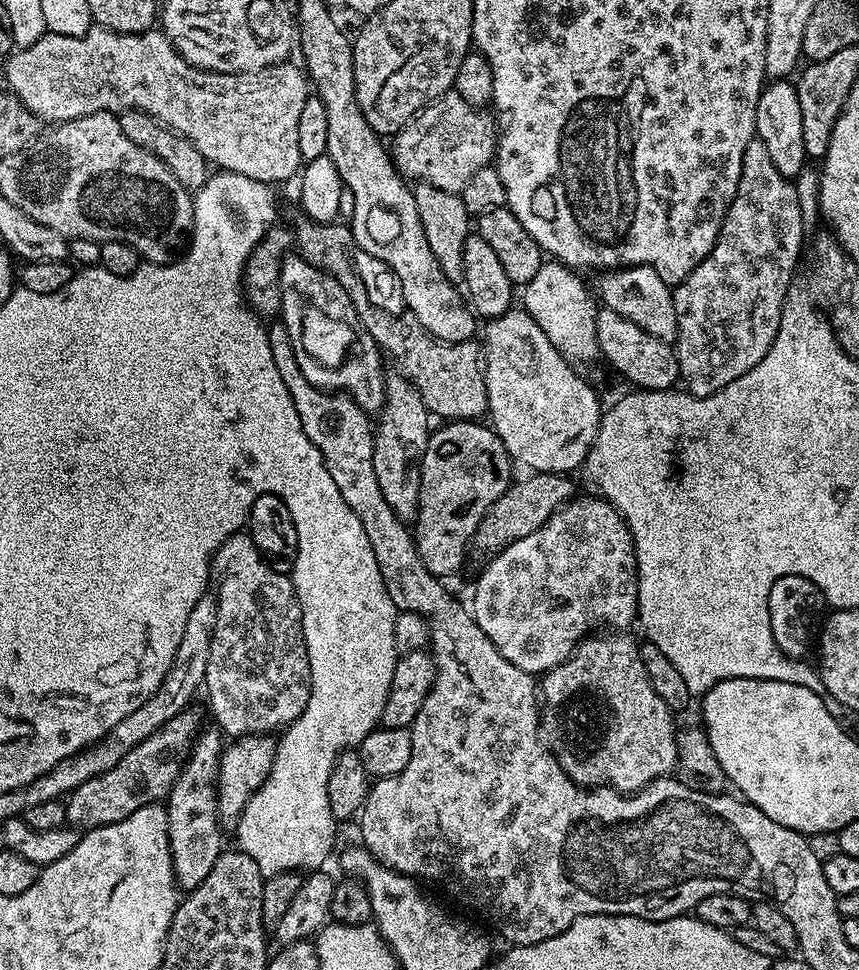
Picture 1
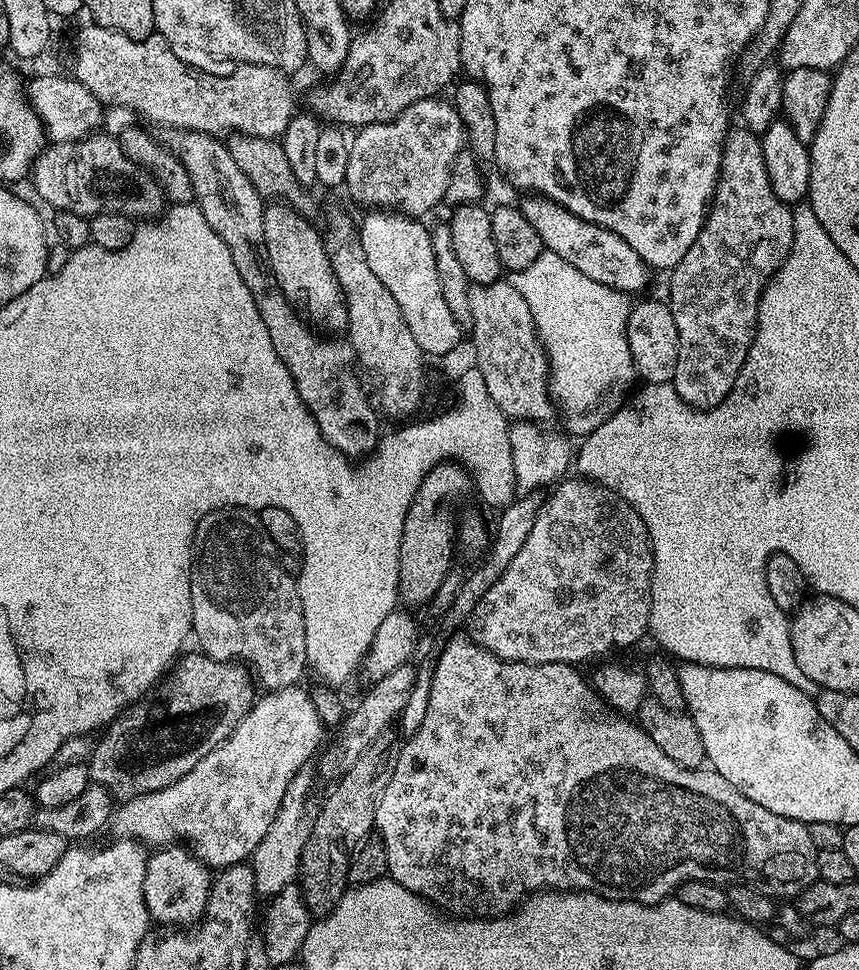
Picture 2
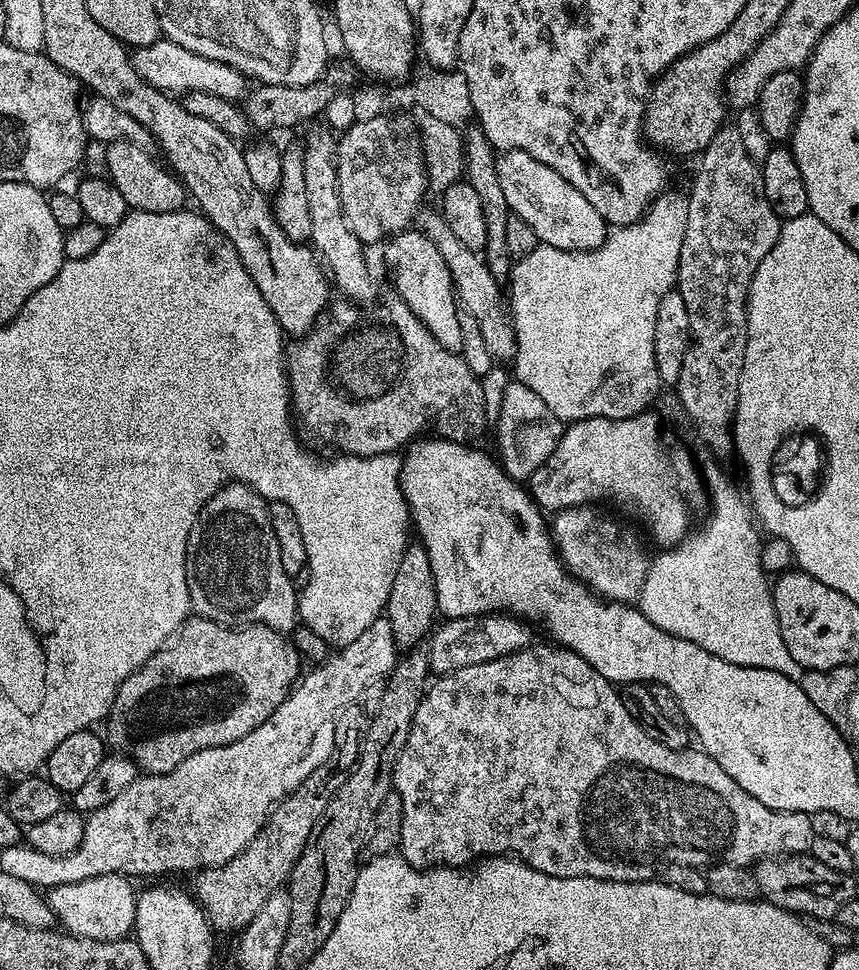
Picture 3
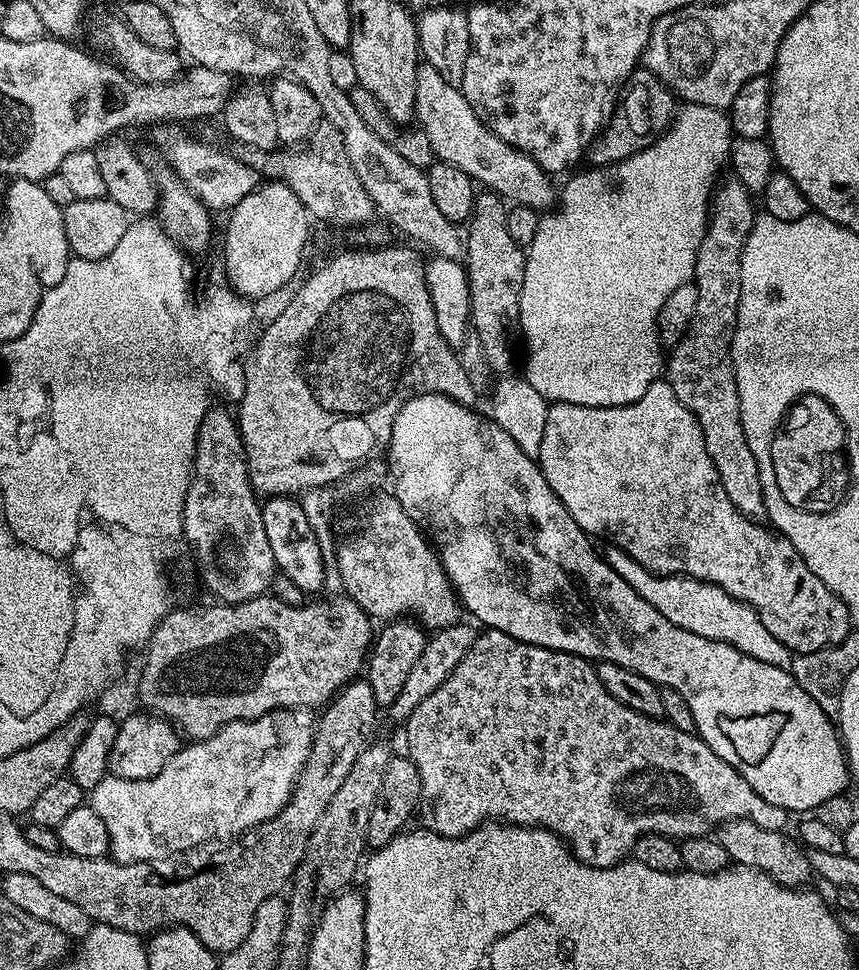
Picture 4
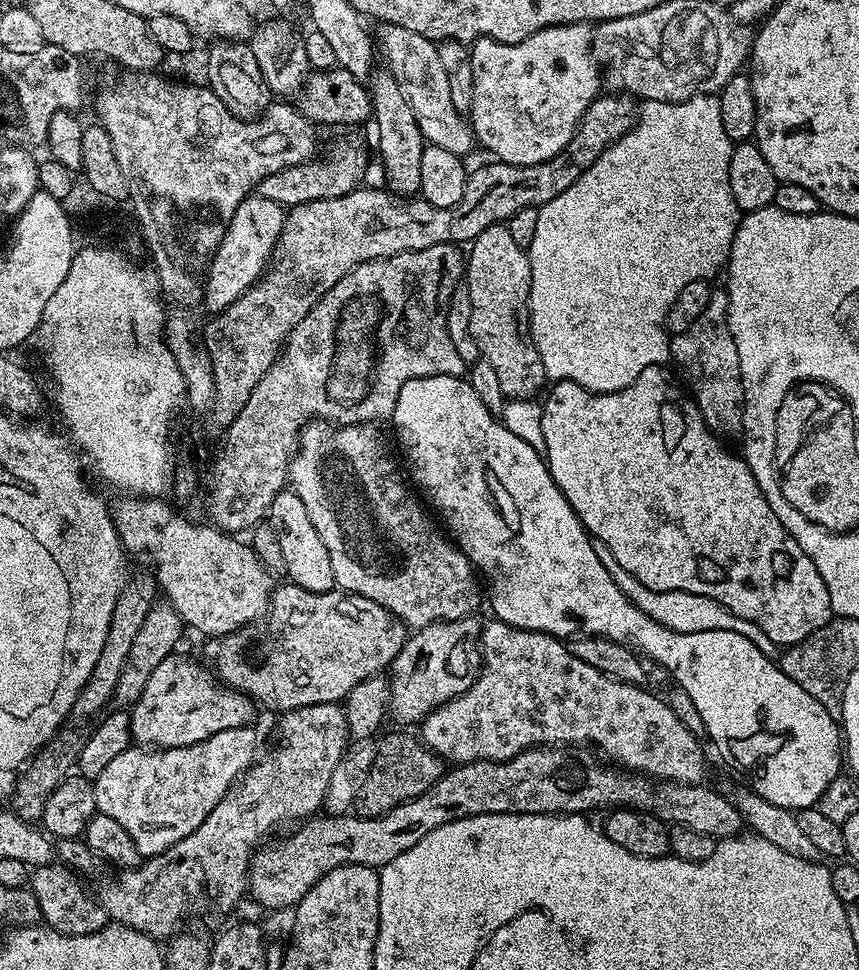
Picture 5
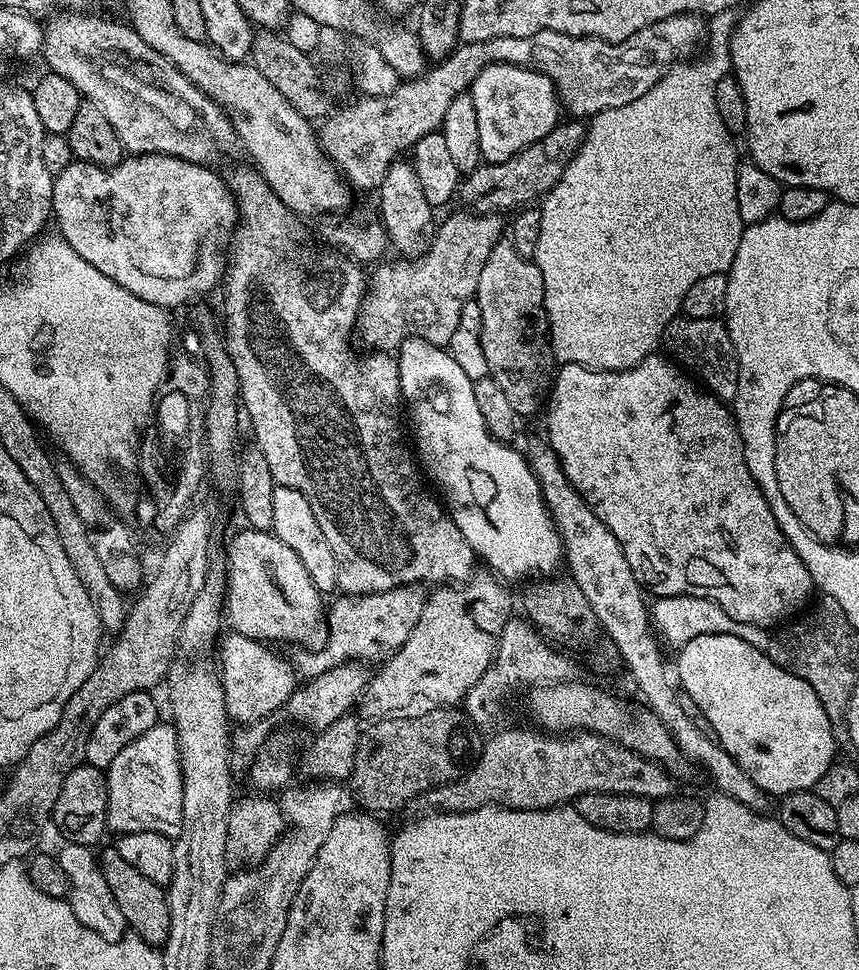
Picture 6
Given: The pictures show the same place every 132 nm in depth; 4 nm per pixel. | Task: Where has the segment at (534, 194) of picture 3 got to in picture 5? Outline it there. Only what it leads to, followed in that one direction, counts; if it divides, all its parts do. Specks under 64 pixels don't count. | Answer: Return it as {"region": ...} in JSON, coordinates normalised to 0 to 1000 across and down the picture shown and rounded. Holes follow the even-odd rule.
{"region":[[[442,25],[442,41],[440,37],[440,54],[447,57],[451,73],[463,85],[473,105],[477,105],[477,113],[482,113],[482,122],[487,122],[487,134],[491,134],[495,145],[505,151],[515,151],[515,155],[524,155],[524,159],[544,162],[544,157],[552,153],[548,127],[532,113],[529,105],[524,105],[524,85],[519,81],[519,71],[515,69],[515,60],[510,60],[509,42],[498,41],[491,35],[482,35],[482,31],[473,31],[473,27],[462,25]]]}

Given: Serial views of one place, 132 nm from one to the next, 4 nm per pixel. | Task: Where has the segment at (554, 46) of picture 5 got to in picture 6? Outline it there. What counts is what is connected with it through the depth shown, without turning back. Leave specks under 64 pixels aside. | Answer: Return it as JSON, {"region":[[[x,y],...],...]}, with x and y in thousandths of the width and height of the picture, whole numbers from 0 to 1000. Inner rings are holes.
{"region":[[[572,66],[552,80],[547,92],[552,114],[556,116],[556,151],[567,168],[589,167],[612,151],[636,142],[640,134],[654,124],[654,108],[647,90],[631,75],[620,70],[604,70],[597,66]]]}

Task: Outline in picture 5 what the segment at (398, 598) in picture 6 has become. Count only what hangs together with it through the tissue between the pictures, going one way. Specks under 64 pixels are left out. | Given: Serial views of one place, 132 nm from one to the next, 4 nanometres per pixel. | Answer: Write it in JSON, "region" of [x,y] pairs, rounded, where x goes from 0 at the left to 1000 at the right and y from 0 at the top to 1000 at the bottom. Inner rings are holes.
{"region":[[[331,600],[327,606],[325,603],[318,609],[317,622],[308,634],[295,643],[282,645],[276,652],[243,659],[237,672],[242,675],[241,684],[264,708],[286,713],[299,727],[308,726],[321,736],[329,736],[352,728],[399,723],[417,703],[444,696],[468,670],[476,655],[476,648],[469,641],[440,625],[440,621],[431,621],[431,616],[399,608],[357,610],[352,608],[352,604]]]}

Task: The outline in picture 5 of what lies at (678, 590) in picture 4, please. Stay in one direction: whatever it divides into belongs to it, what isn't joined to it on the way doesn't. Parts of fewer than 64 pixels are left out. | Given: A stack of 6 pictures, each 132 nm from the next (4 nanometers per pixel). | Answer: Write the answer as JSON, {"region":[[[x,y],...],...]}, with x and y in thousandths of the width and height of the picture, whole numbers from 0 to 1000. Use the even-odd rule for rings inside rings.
{"region":[[[694,561],[694,570],[696,579],[701,579],[701,584],[705,584],[710,596],[715,596],[717,603],[725,608],[726,614],[733,616],[733,621],[738,625],[743,625],[743,629],[747,629],[747,633],[759,637],[764,643],[769,643],[794,654],[813,654],[817,649],[854,649],[854,654],[864,654],[864,658],[873,658],[878,662],[878,666],[882,666],[882,670],[887,670],[887,674],[900,675],[901,666],[896,662],[896,658],[884,655],[871,639],[859,637],[836,621],[831,621],[817,612],[757,608],[757,604],[747,604],[747,600],[743,600],[743,596],[729,592],[729,588],[724,588],[724,584],[719,584],[715,571],[710,571],[710,567],[705,567],[703,561]]]}

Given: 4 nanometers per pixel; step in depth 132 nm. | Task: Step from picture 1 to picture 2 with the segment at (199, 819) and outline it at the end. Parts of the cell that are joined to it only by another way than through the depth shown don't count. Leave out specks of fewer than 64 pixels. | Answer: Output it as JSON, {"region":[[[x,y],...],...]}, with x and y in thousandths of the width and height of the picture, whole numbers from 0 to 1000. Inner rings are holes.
{"region":[[[203,869],[180,875],[172,884],[170,905],[165,909],[173,945],[205,959],[232,954],[237,947],[248,906],[242,892],[232,887],[222,874]]]}

